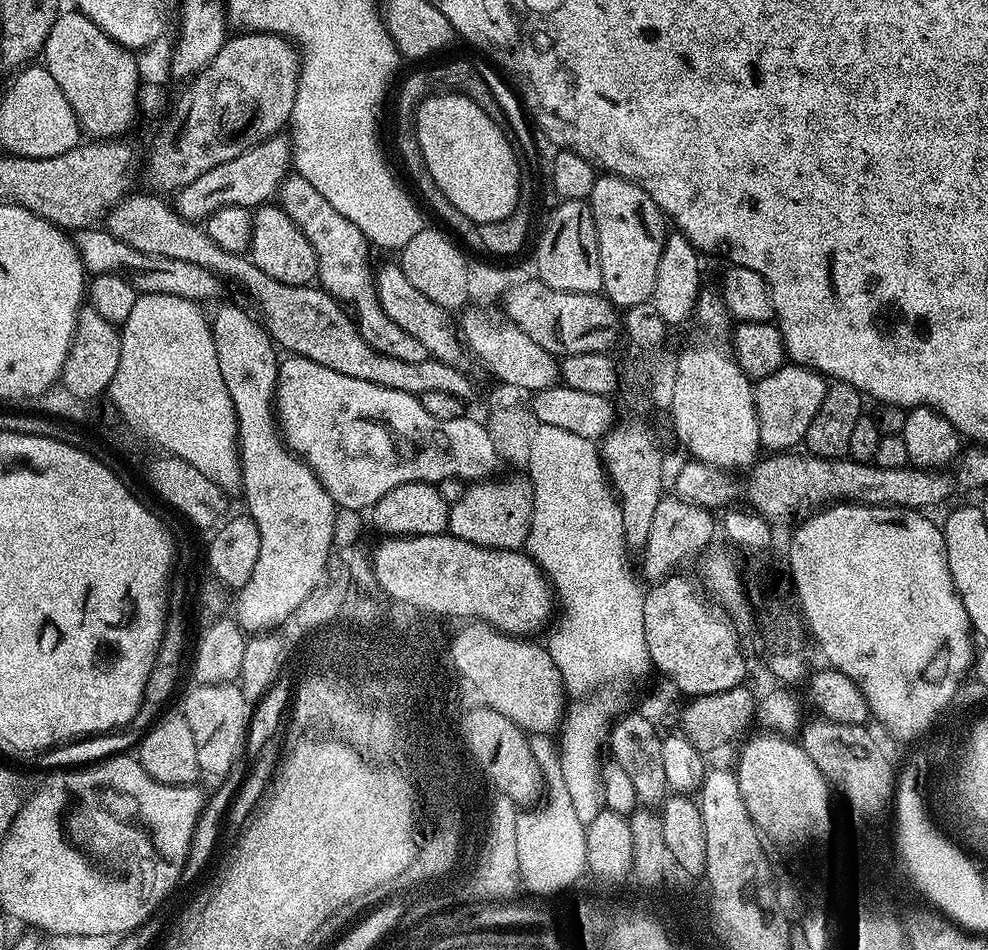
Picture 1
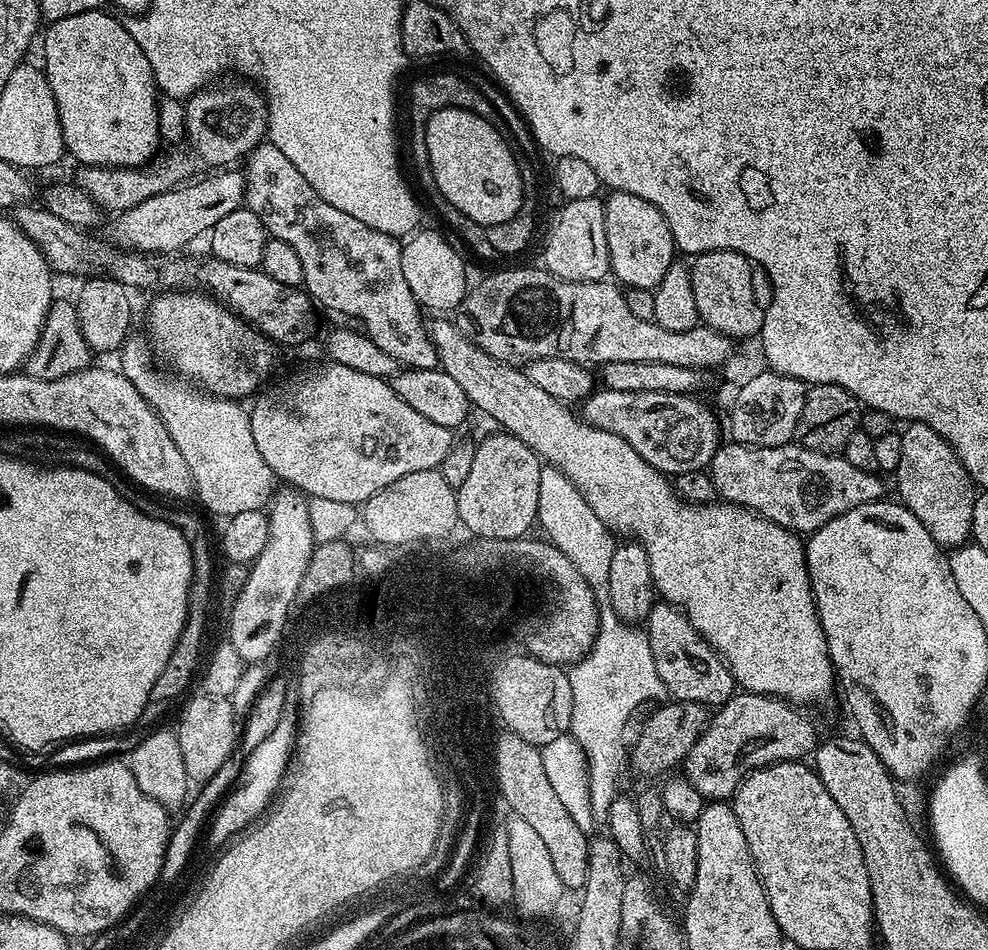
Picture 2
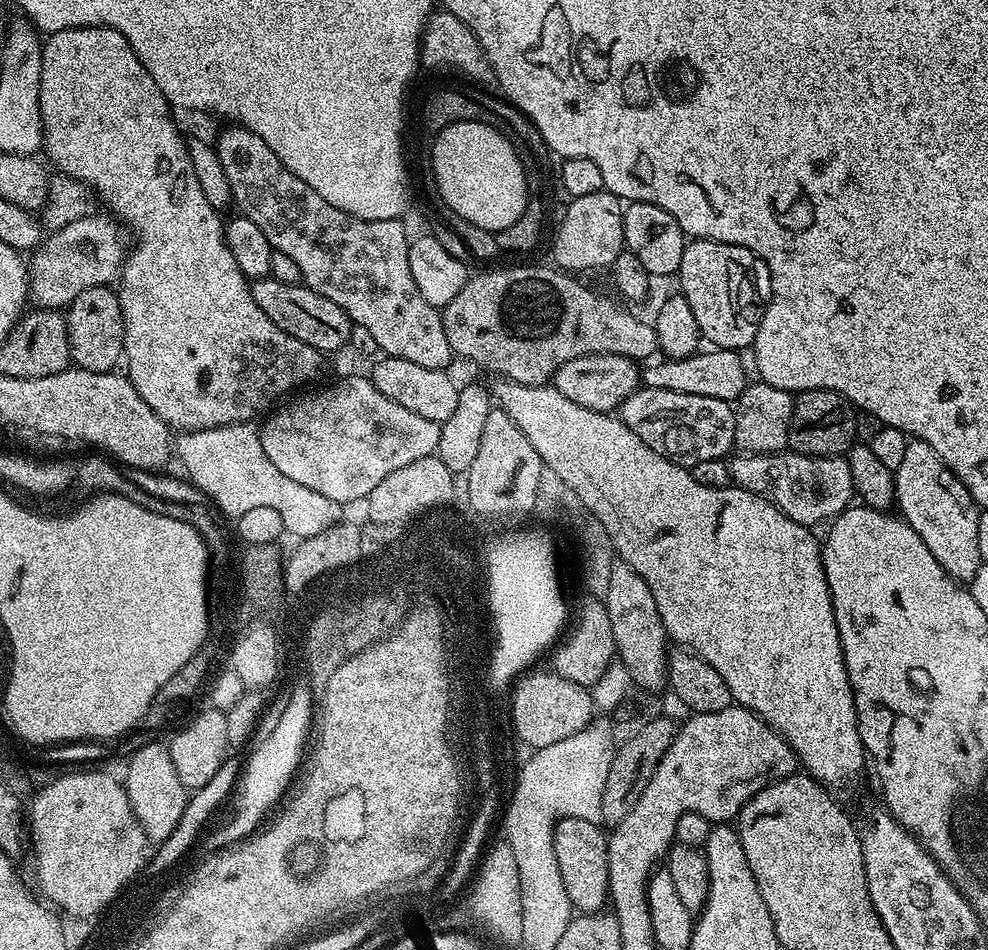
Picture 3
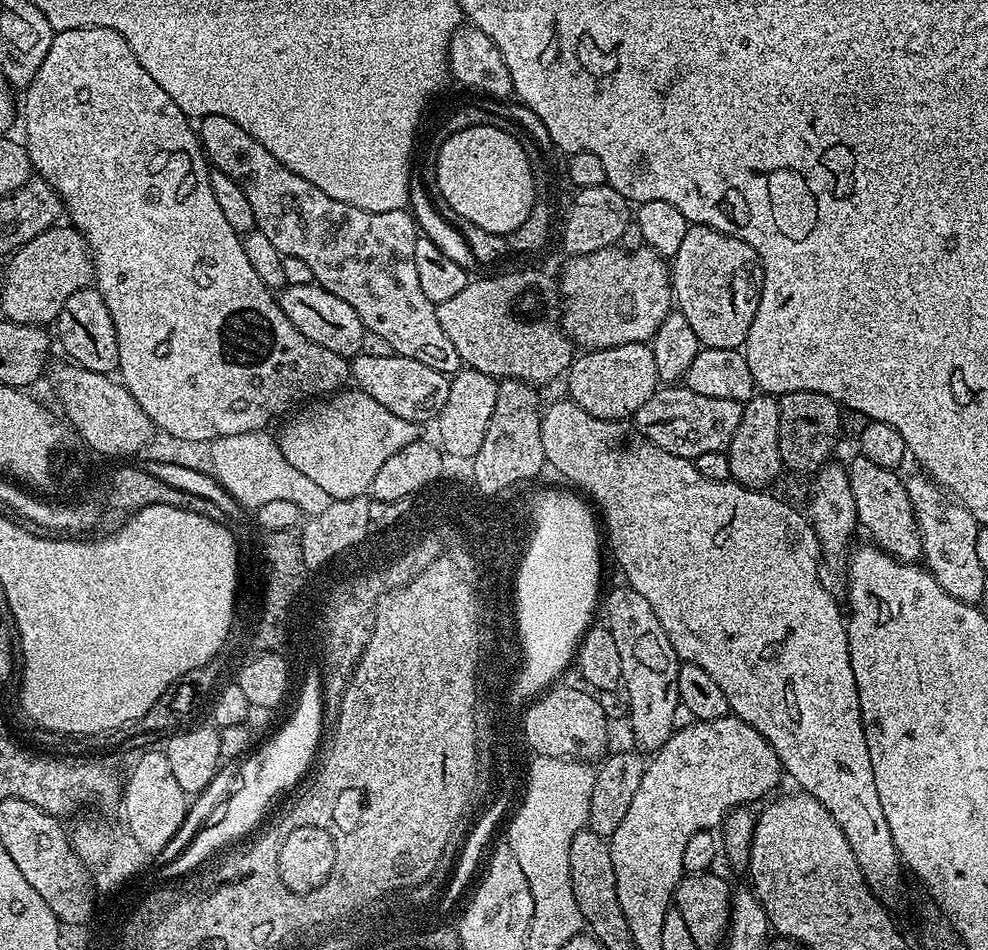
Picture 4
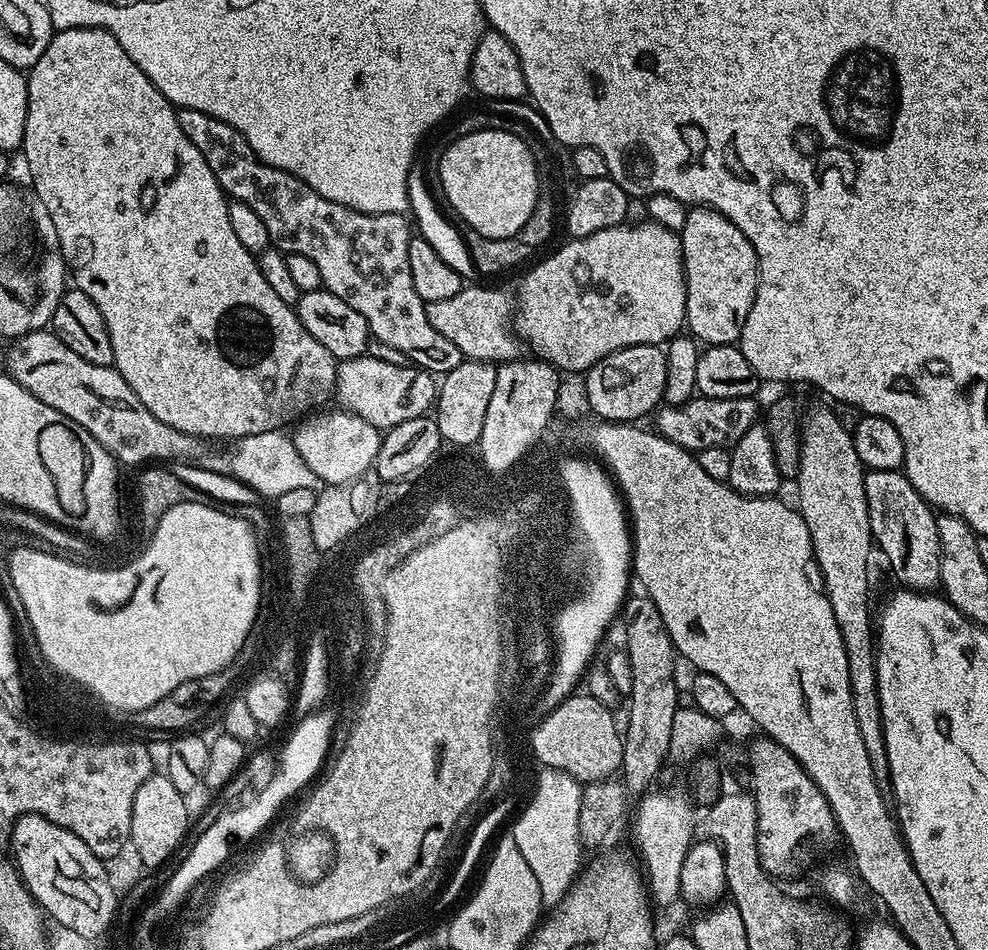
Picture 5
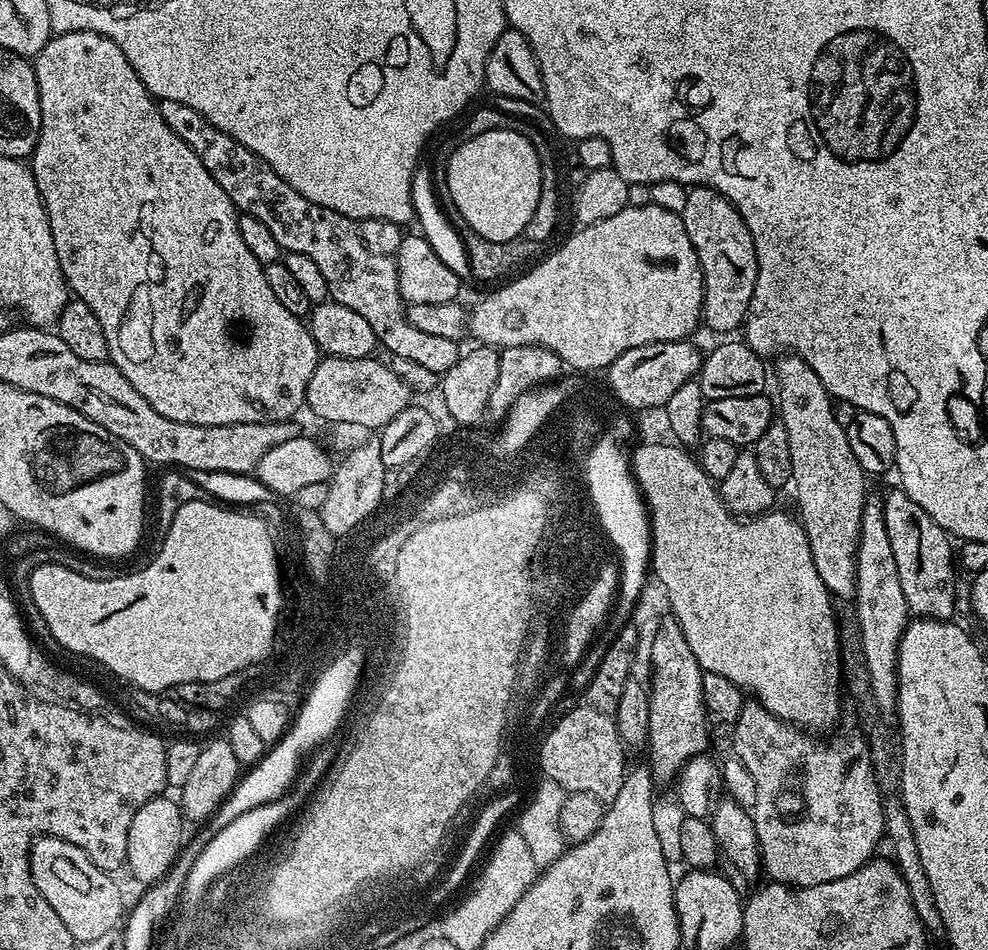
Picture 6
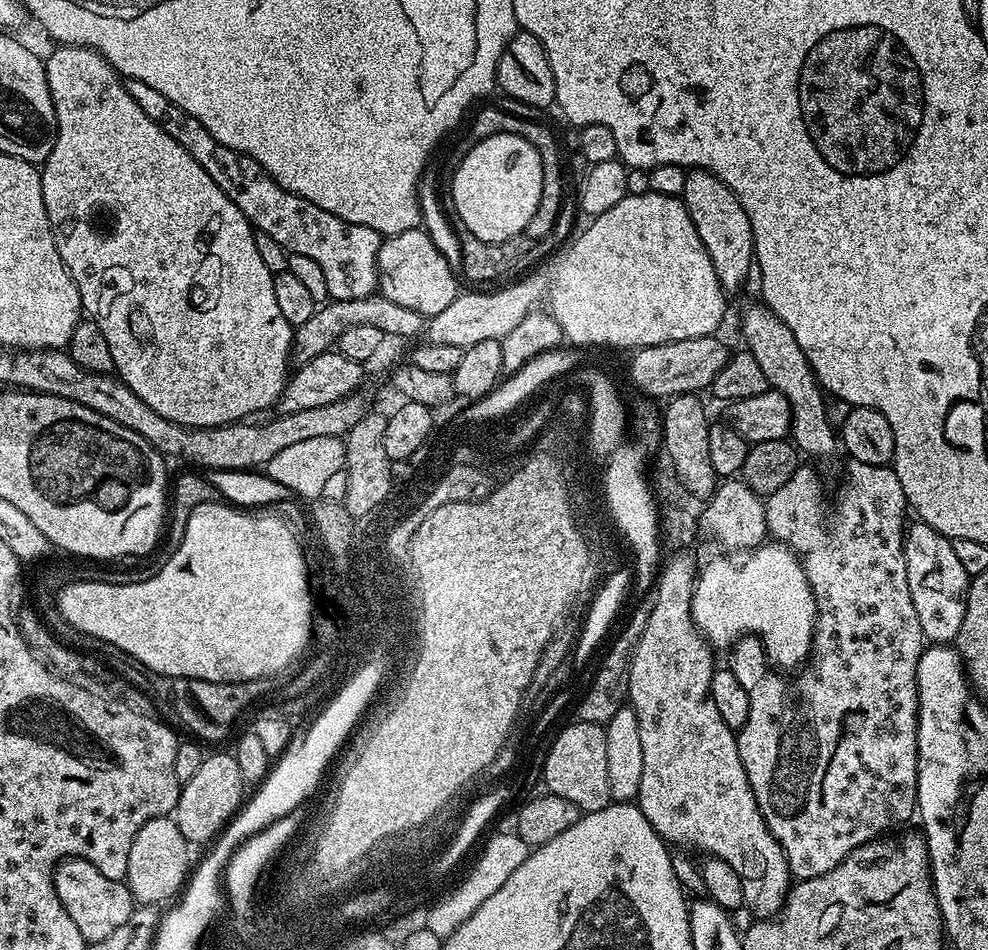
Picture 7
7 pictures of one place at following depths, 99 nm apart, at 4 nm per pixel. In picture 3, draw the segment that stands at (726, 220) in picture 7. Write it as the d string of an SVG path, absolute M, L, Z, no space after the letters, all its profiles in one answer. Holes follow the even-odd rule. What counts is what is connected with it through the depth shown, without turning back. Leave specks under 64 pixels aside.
M689 239L685 243L678 273L679 291L686 302L690 302L700 335L709 345L733 350L751 349L762 315L762 304L756 301L756 288L752 285L752 264L752 253L742 246L713 240Z

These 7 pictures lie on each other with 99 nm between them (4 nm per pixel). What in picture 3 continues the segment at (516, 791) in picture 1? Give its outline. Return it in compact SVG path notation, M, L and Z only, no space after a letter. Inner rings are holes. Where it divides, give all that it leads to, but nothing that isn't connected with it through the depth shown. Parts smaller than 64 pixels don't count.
M561 816L556 822L554 834L554 854L558 858L558 868L562 870L562 880L566 894L577 913L599 912L609 903L608 895L608 838L600 824L586 822L586 818L566 818Z

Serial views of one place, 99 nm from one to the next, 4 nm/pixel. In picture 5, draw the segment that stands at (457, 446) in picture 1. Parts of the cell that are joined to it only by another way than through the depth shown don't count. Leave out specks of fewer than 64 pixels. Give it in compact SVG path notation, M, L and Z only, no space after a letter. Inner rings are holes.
M320 410L295 425L296 432L291 433L298 454L302 454L302 462L314 470L314 474L325 485L350 484L365 475L376 463L376 455L382 439L381 429L370 422L358 418L353 412Z

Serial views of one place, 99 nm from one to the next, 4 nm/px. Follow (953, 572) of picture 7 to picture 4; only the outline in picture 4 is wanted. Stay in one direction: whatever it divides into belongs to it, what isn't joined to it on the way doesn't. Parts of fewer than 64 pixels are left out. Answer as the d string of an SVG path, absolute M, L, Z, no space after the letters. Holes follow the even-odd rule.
M856 454L853 455L852 461L847 461L848 477L850 478L850 494L854 498L854 506L856 507L856 519L861 529L868 528L868 532L873 541L879 547L883 548L891 556L897 560L906 560L916 562L921 559L924 547L922 546L922 538L920 537L920 527L916 524L916 515L912 509L910 502L910 494L906 490L904 480L899 471L883 468L882 466L874 466L874 462L870 462L870 458Z

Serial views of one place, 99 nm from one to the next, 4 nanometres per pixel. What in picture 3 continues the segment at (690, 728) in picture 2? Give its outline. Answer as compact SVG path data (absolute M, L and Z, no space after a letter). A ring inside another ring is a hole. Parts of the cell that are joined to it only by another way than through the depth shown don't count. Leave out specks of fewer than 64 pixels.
M657 715L657 720L648 720L628 741L621 743L616 750L616 756L610 766L610 774L606 774L606 790L602 790L602 814L609 825L615 826L634 810L634 802L642 798L642 790L650 782L662 754L670 746L670 742L678 731L677 721L668 719L665 715Z

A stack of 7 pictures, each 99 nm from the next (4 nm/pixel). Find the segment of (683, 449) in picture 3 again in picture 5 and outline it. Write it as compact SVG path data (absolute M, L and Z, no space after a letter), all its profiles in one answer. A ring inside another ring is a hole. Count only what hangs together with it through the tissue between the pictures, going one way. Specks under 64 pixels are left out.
M697 394L685 404L668 404L661 407L655 413L654 428L670 442L688 449L693 454L706 450L710 446L719 448L731 446L738 442L738 438L742 438L742 434L746 434L746 430L750 430L758 422L762 408L759 408L756 402L751 396L710 398Z

